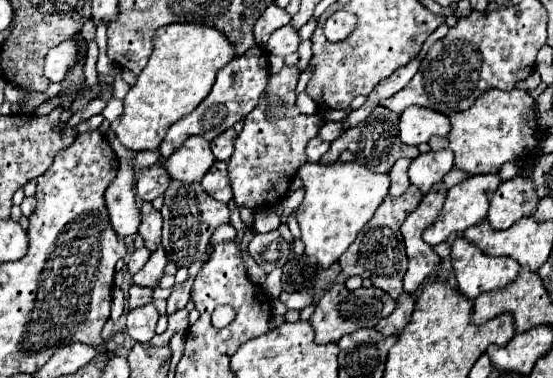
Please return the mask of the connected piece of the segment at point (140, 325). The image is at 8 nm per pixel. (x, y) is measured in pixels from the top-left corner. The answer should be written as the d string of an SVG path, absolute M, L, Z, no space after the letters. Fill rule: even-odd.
M153 303L133 309L127 313L127 333L137 343L149 343L155 335L157 319L159 319L159 315L157 315L157 309L153 307Z

